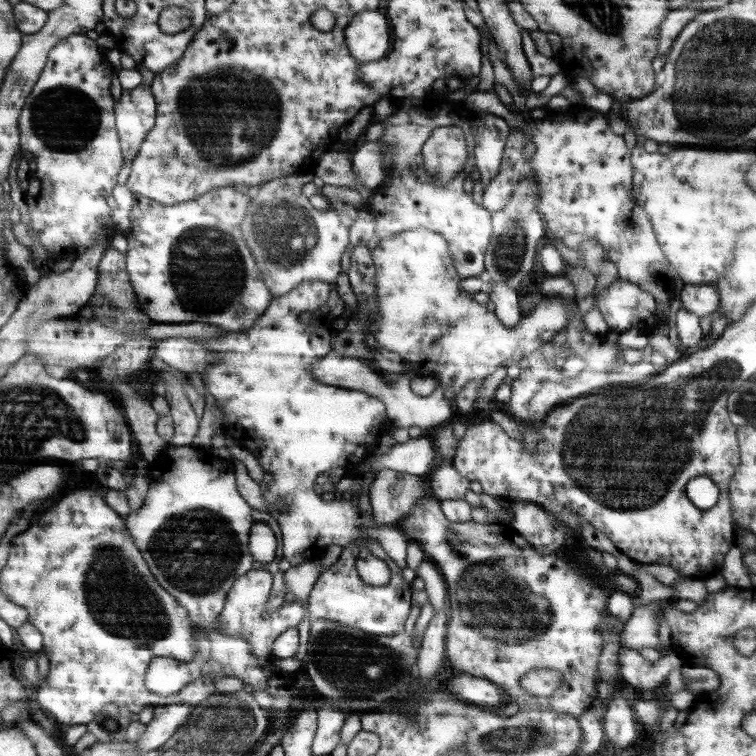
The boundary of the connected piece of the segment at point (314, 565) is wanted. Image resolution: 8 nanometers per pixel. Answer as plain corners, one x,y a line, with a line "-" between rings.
306,560
298,566
287,566
284,573
284,584
288,584
288,592
294,594
297,601
308,602
309,594
321,574
322,561

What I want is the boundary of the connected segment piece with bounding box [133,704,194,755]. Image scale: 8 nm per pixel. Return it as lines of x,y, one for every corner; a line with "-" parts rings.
190,704
155,706
154,718
147,724
146,731
140,739
133,742
136,744
138,755
156,750
166,744
166,741
188,722
192,707
194,706

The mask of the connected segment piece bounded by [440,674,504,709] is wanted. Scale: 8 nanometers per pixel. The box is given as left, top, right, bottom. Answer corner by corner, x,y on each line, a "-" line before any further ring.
462,674
454,682
440,680
440,683
448,686
448,691
452,691
460,699
476,704
477,707
500,709
504,705
502,690
488,678

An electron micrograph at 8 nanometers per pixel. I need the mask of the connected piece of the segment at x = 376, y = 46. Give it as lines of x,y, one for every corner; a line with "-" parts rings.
362,11
355,14
345,30
351,56
366,64
386,57
392,46
392,32
388,18
379,11

